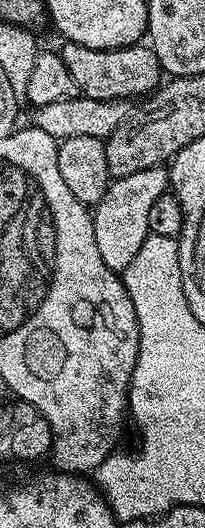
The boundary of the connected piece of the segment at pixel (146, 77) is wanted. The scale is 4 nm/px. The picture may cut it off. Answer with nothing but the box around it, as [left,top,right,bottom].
[58,42,162,101]

